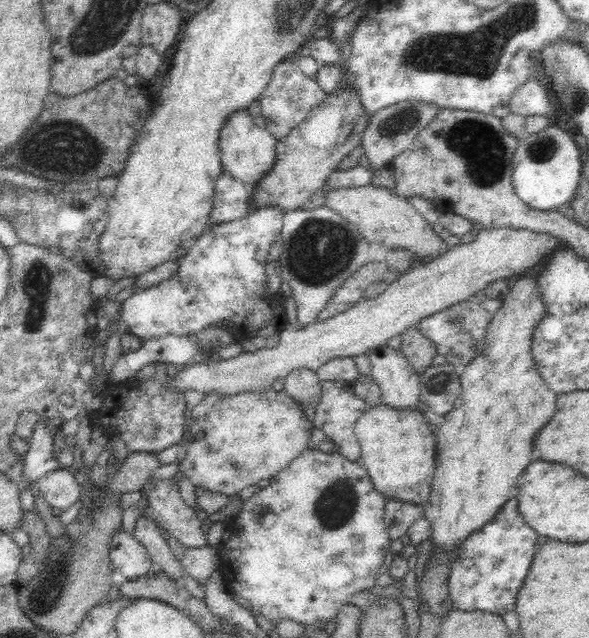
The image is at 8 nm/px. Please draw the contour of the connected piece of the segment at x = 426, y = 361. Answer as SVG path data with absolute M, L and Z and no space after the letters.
M416 326L407 328L399 335L402 337L400 351L416 373L420 374L432 367L437 355L436 347L416 329Z

